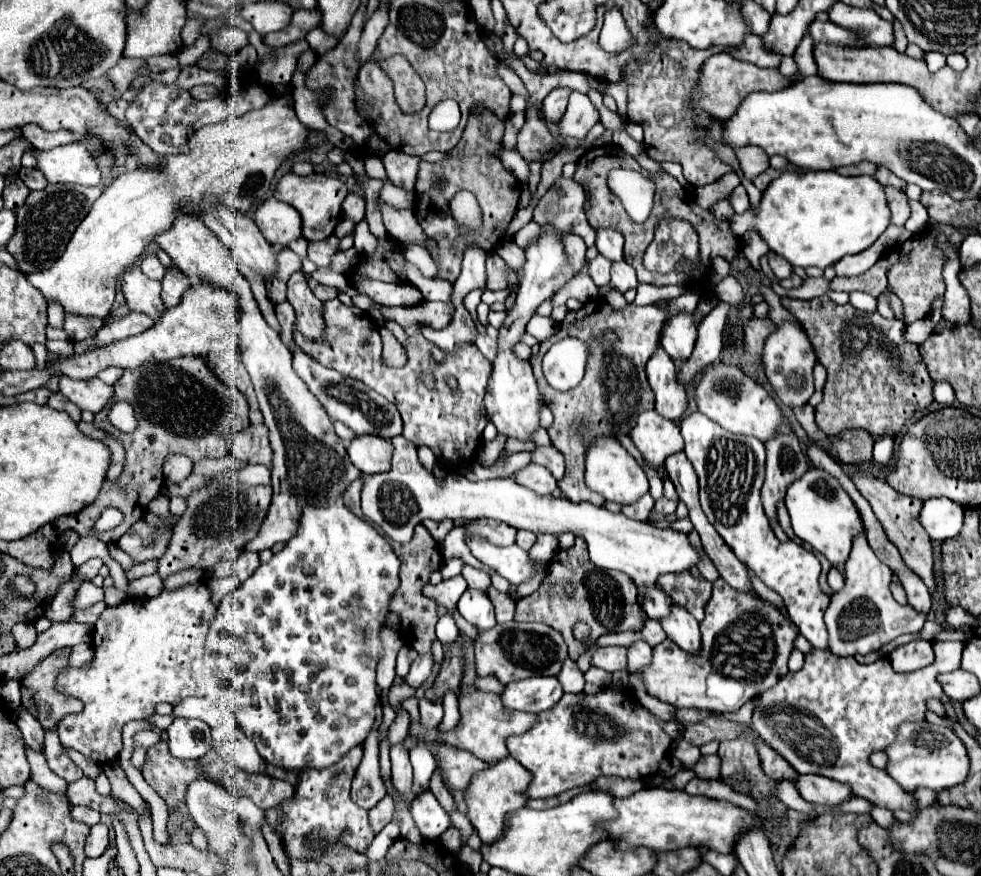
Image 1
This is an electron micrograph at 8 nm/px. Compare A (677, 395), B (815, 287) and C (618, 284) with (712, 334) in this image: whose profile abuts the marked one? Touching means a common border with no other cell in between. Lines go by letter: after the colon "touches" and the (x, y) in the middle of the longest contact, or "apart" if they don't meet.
A: touches (678, 381)
B: apart
C: apart

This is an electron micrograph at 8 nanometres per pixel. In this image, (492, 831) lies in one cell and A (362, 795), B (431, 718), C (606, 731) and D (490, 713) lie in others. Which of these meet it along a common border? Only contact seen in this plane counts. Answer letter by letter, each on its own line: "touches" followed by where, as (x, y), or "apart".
A: apart
B: apart
C: touches (528, 770)
D: touches (498, 759)

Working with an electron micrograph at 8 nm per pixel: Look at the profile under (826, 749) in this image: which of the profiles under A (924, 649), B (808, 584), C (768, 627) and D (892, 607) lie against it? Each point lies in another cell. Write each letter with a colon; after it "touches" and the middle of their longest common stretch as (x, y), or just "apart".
A: touches (916, 669)
B: touches (820, 648)
C: touches (773, 686)
D: touches (840, 655)

